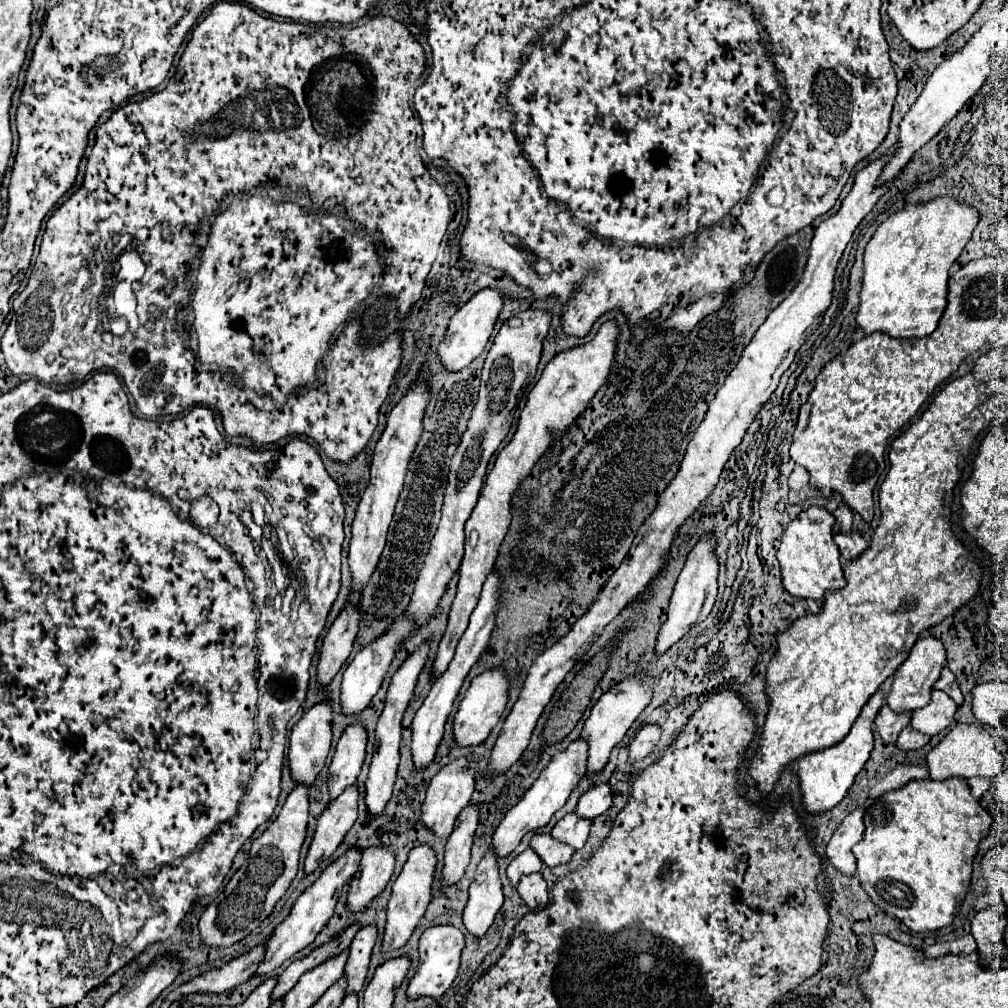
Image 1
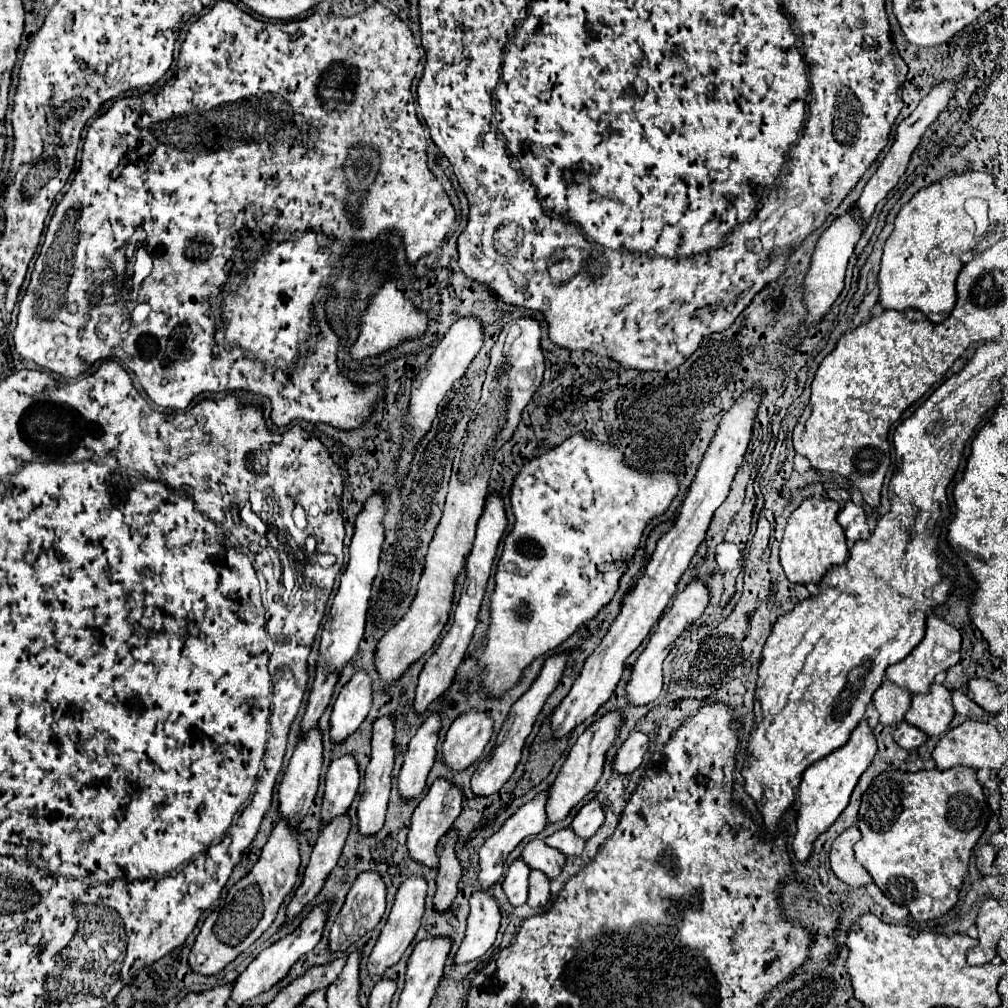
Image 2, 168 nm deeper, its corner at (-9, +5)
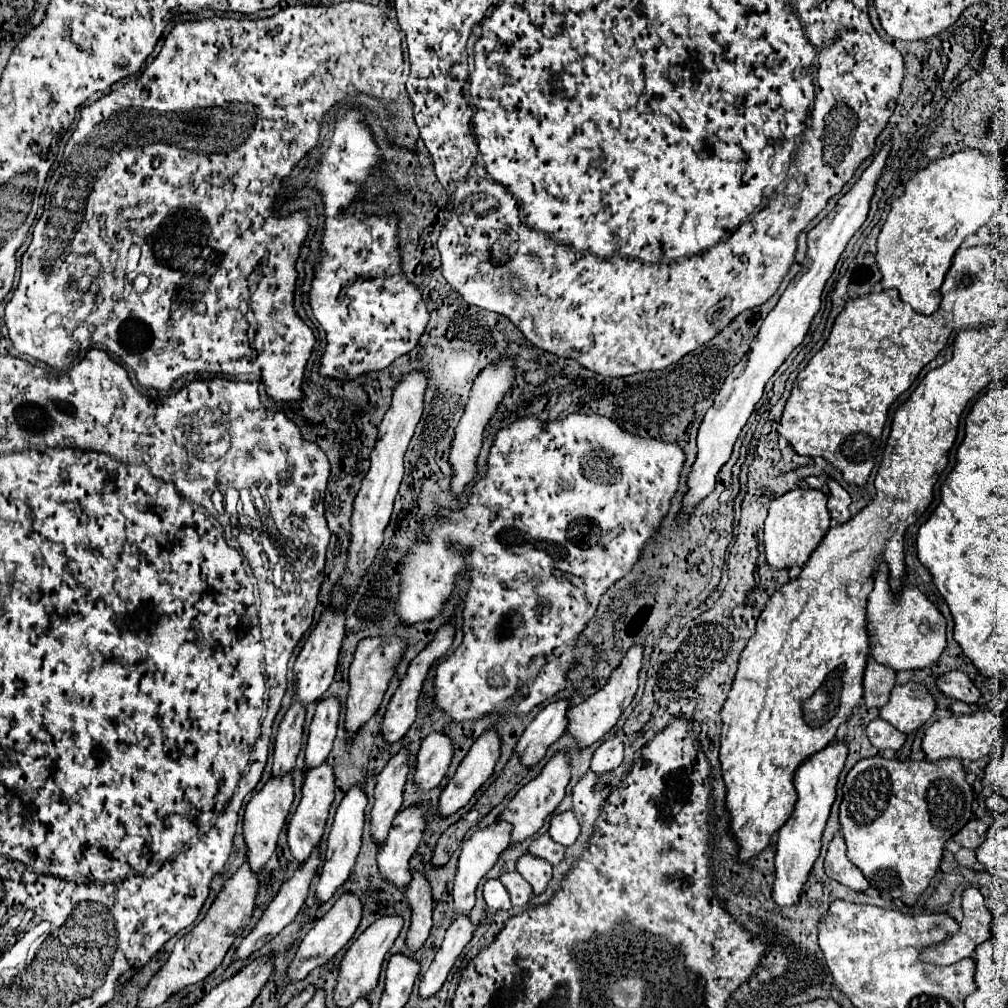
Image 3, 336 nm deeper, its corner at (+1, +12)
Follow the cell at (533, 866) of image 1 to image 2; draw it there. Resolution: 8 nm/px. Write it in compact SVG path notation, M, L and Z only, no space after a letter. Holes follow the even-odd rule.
M519 858L509 866L509 872L503 880L503 892L507 894L507 900L513 906L523 906L527 902L527 876L529 876L527 864Z

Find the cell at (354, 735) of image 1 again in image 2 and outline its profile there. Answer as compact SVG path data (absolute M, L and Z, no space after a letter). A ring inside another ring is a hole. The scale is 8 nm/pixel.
M341 756L329 764L321 804L321 828L347 812L359 786L359 770L353 756Z

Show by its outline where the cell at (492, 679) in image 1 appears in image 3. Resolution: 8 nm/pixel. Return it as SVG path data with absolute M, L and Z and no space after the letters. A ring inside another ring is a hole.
M439 731L429 733L423 739L417 755L417 771L415 771L417 785L421 789L437 787L451 765L453 753L455 753L455 747L451 737Z

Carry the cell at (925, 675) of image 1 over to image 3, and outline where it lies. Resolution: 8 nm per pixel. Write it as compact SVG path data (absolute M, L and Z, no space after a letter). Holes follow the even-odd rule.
M881 563L875 587L869 595L869 627L873 627L873 659L885 667L891 667L893 671L905 671L905 669L923 669L933 665L943 649L945 649L945 617L937 611L937 607L915 587L903 587L899 595L893 595L889 589L889 571L885 563Z

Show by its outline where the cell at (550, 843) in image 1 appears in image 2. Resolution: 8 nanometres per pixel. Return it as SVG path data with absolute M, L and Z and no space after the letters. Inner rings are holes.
M537 838L523 848L521 858L531 870L541 870L549 880L555 880L561 874L567 860L563 854L559 854L559 850L545 846L545 842Z

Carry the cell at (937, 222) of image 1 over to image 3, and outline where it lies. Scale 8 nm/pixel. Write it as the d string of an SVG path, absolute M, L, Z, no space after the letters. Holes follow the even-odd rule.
M967 149L953 153L945 159L935 159L929 163L929 167L921 169L905 187L905 193L891 203L889 217L877 237L877 265L883 275L881 285L883 289L897 289L901 293L901 299L913 309L917 309L923 315L931 315L939 309L941 303L941 285L945 279L945 273L953 261L955 251L959 249L961 241L975 233L981 225L985 225L995 211L1001 207L1003 191L999 187L999 171L991 165L987 157L983 157L977 149Z

